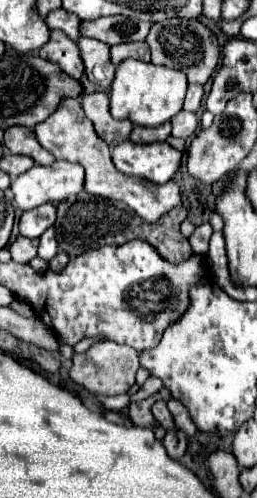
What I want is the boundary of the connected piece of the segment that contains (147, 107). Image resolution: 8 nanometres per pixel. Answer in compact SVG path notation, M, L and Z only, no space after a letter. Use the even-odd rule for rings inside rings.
M126 59L116 69L116 79L110 93L110 113L114 119L130 119L134 125L158 127L170 121L184 103L186 95L186 75L168 67L158 67L138 59Z

